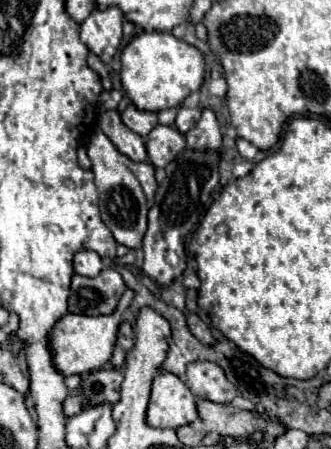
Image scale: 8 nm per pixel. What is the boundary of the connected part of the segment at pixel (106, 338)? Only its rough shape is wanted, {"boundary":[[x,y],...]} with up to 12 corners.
{"boundary":[[126,290],[112,314],[66,314],[52,330],[64,376],[104,366],[114,350]]}

